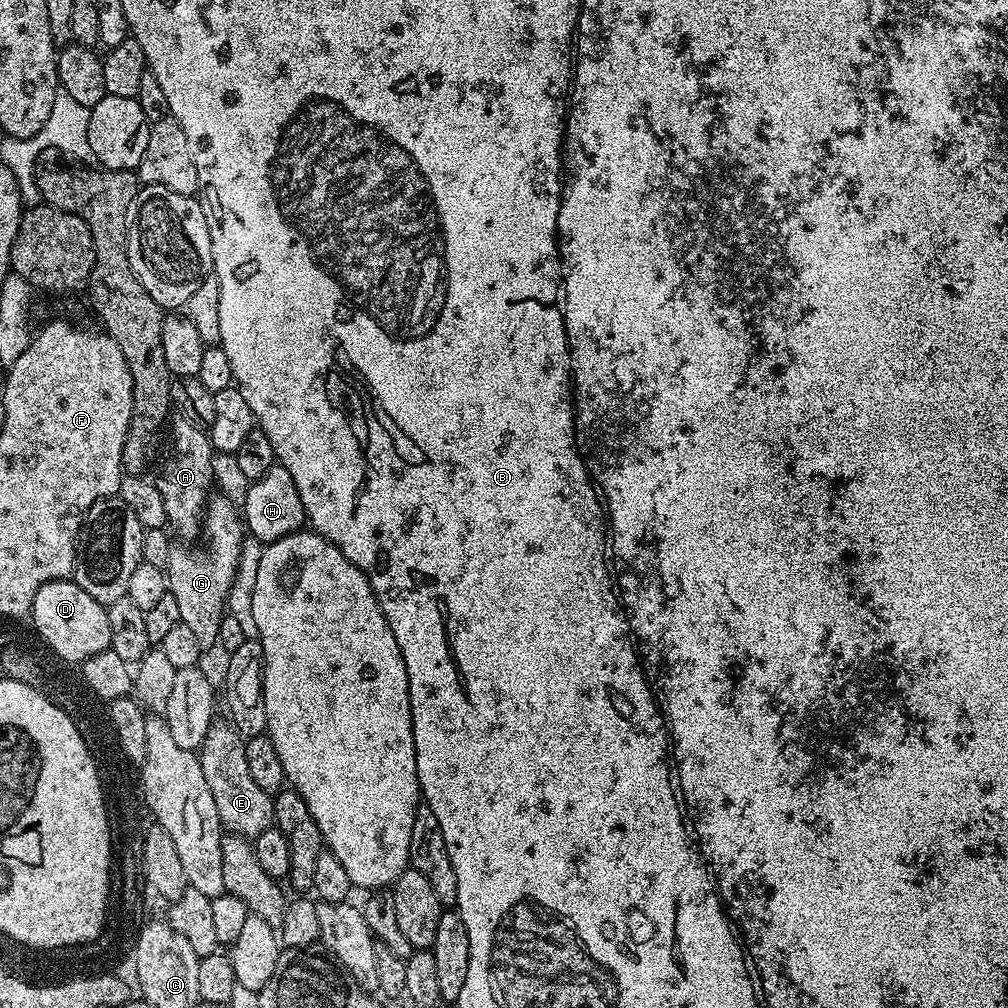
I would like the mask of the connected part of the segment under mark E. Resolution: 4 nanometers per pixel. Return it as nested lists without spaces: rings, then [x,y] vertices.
[[[214,722],[198,749],[202,774],[206,774],[206,782],[210,785],[210,794],[214,794],[214,806],[218,806],[218,818],[221,829],[233,836],[245,836],[255,841],[258,834],[273,827],[273,797],[262,786],[254,783],[253,776],[246,763],[245,737],[241,736],[231,723]]]

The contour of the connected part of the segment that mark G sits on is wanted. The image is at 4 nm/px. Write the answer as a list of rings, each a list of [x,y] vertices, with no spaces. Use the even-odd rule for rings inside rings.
[[[221,494],[213,495],[211,499],[208,500],[207,508],[205,508],[204,510],[203,523],[202,523],[202,536],[203,539],[206,538],[208,539],[208,541],[205,542],[204,548],[200,550],[196,548],[190,548],[194,546],[182,546],[186,548],[180,548],[180,546],[174,546],[170,550],[170,562],[168,563],[168,567],[166,569],[166,575],[168,578],[168,592],[170,594],[174,594],[174,598],[178,605],[178,614],[180,615],[180,623],[187,626],[188,629],[190,629],[190,631],[193,632],[194,638],[198,638],[198,642],[200,643],[201,649],[208,650],[208,647],[210,647],[211,644],[215,645],[218,641],[218,626],[222,622],[222,618],[224,617],[224,615],[226,615],[226,605],[228,603],[228,591],[231,588],[232,579],[234,579],[235,577],[235,570],[236,567],[238,566],[240,547],[243,544],[244,539],[246,537],[246,528],[245,525],[242,523],[241,517],[238,515],[237,505],[233,504],[231,501],[229,501],[226,497],[224,497]]]

